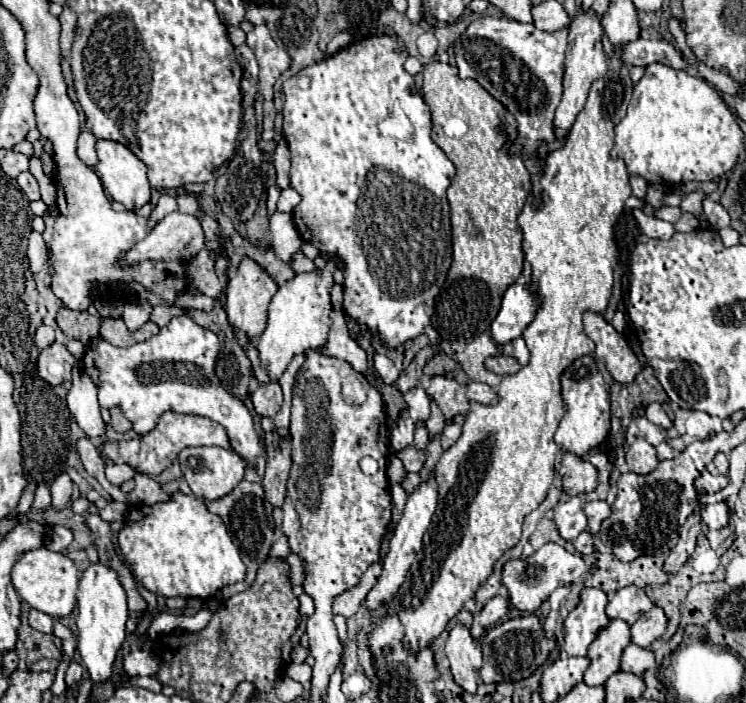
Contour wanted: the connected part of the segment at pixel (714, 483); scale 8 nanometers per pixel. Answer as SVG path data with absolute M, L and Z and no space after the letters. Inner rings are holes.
M703 471L697 479L695 479L695 487L699 493L717 493L721 491L725 485L729 483L727 475L711 475L709 471Z

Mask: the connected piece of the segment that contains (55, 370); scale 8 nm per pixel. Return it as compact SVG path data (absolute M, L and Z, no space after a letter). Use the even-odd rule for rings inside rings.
M51 343L37 357L37 373L43 381L51 385L61 385L65 379L71 379L71 369L75 365L75 357L67 351L63 343Z

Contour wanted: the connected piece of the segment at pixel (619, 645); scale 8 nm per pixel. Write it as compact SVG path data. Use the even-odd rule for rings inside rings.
M613 619L607 629L599 631L599 637L591 643L591 665L583 677L587 685L603 685L613 673L621 669L623 649L631 643L631 625L623 619Z

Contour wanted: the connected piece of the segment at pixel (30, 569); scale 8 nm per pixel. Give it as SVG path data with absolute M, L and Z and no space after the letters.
M39 547L23 553L11 571L11 581L15 585L15 591L19 593L19 599L33 609L39 609L47 615L57 615L57 617L67 617L75 609L79 575L73 561L65 553L55 553L55 551L49 551L47 547Z

